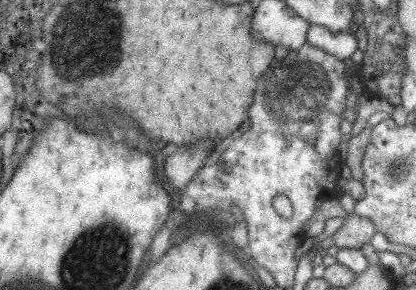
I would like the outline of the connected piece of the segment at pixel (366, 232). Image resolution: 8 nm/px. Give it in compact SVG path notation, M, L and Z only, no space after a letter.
M347 213L338 230L331 234L332 242L334 242L333 249L358 249L362 244L370 243L375 232L374 225L367 218L354 213Z

